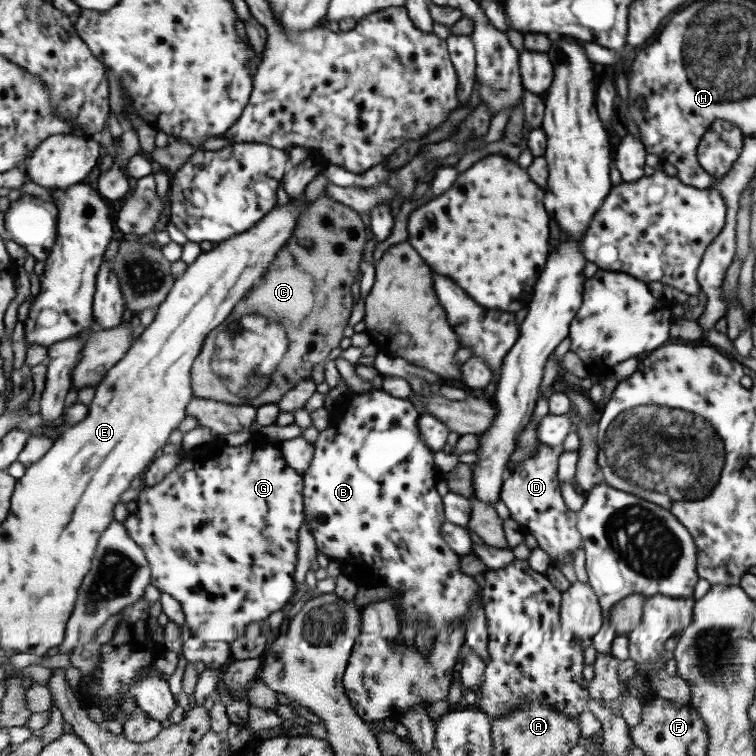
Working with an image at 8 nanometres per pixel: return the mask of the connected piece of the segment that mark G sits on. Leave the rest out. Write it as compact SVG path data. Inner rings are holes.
M271 440L259 444L247 441L238 446L226 445L218 450L204 448L200 454L189 456L187 462L189 462L187 466L175 468L157 486L145 487L138 496L136 513L129 514L123 521L123 525L127 527L131 539L142 546L145 551L145 556L148 558L152 570L152 585L176 599L182 606L185 623L190 627L191 636L196 636L205 642L232 643L244 636L249 625L267 620L273 612L284 610L289 602L298 597L299 590L295 574L300 556L300 530L306 519L304 476L288 466L279 443L274 443Z

